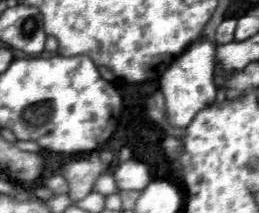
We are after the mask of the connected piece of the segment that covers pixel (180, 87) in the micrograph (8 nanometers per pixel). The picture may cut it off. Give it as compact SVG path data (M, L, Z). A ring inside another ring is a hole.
M196 41L160 77L160 91L164 93L164 101L166 101L166 117L172 127L186 127L200 109L208 107L216 99L214 51L216 45L208 41Z

